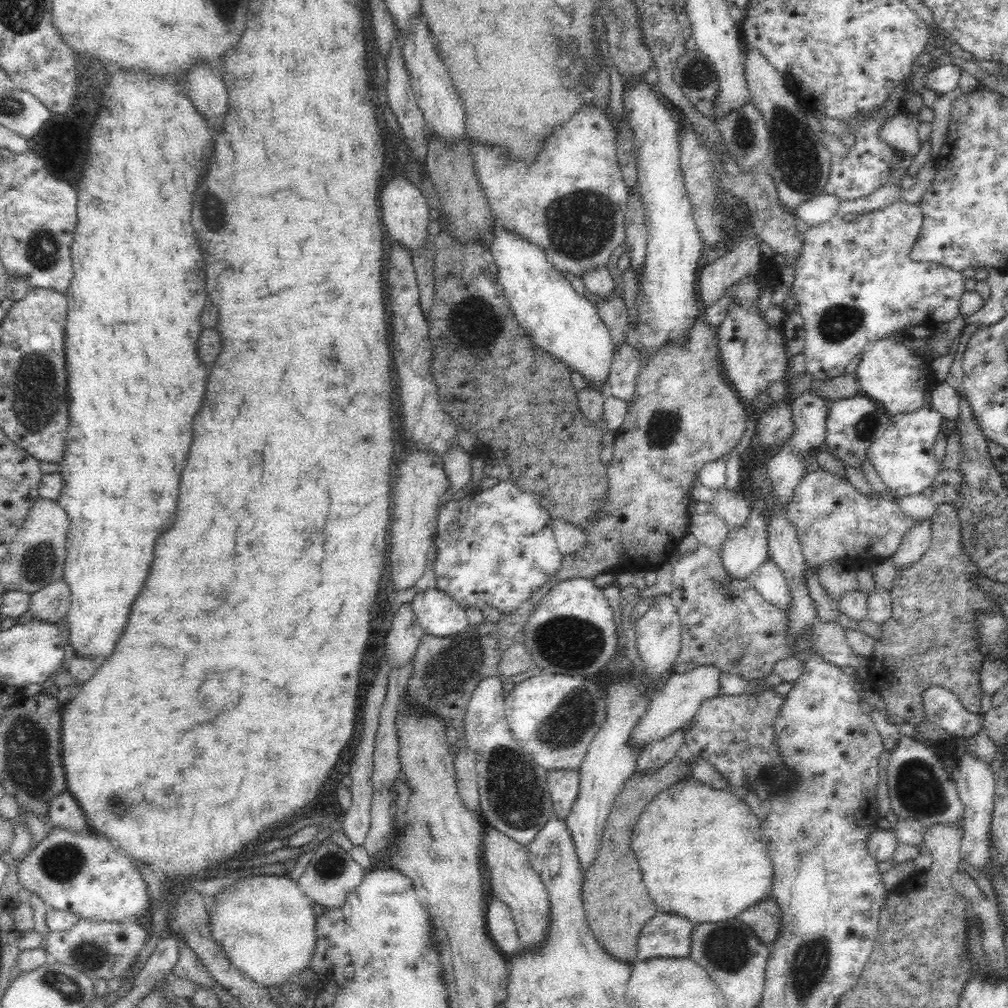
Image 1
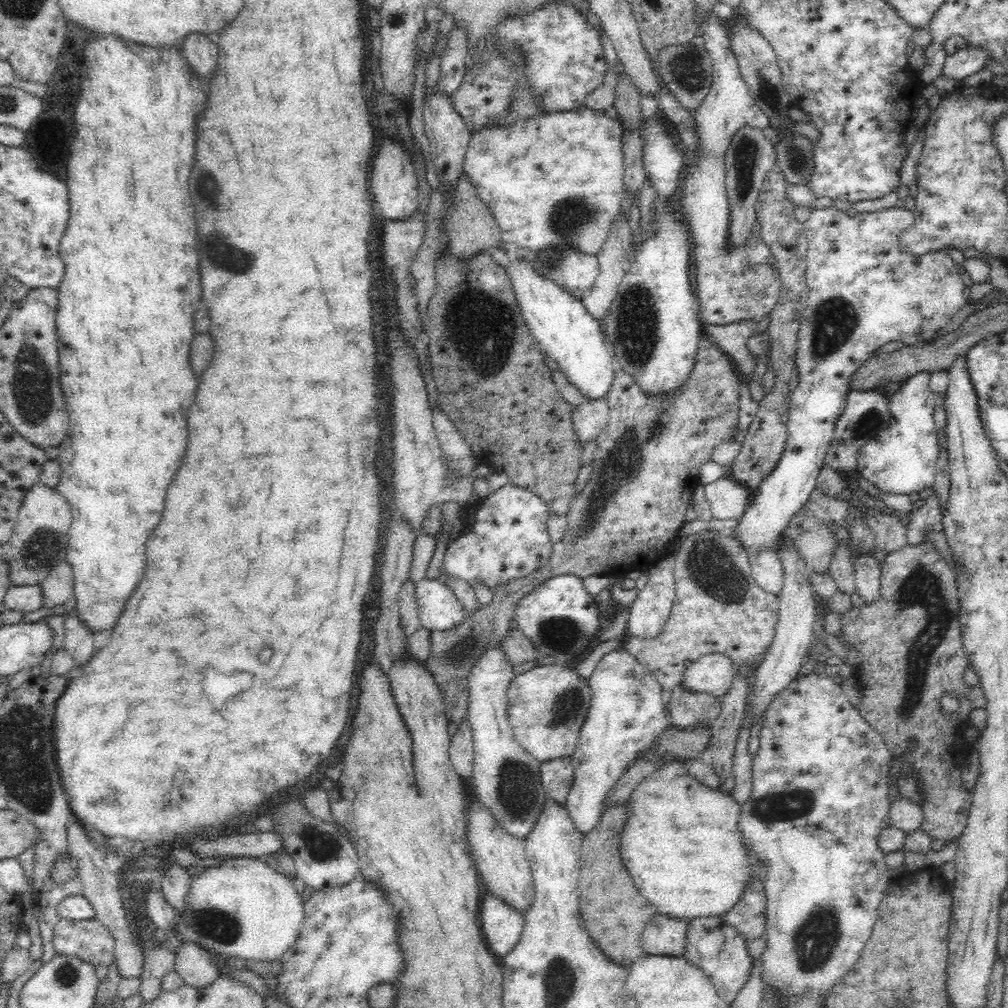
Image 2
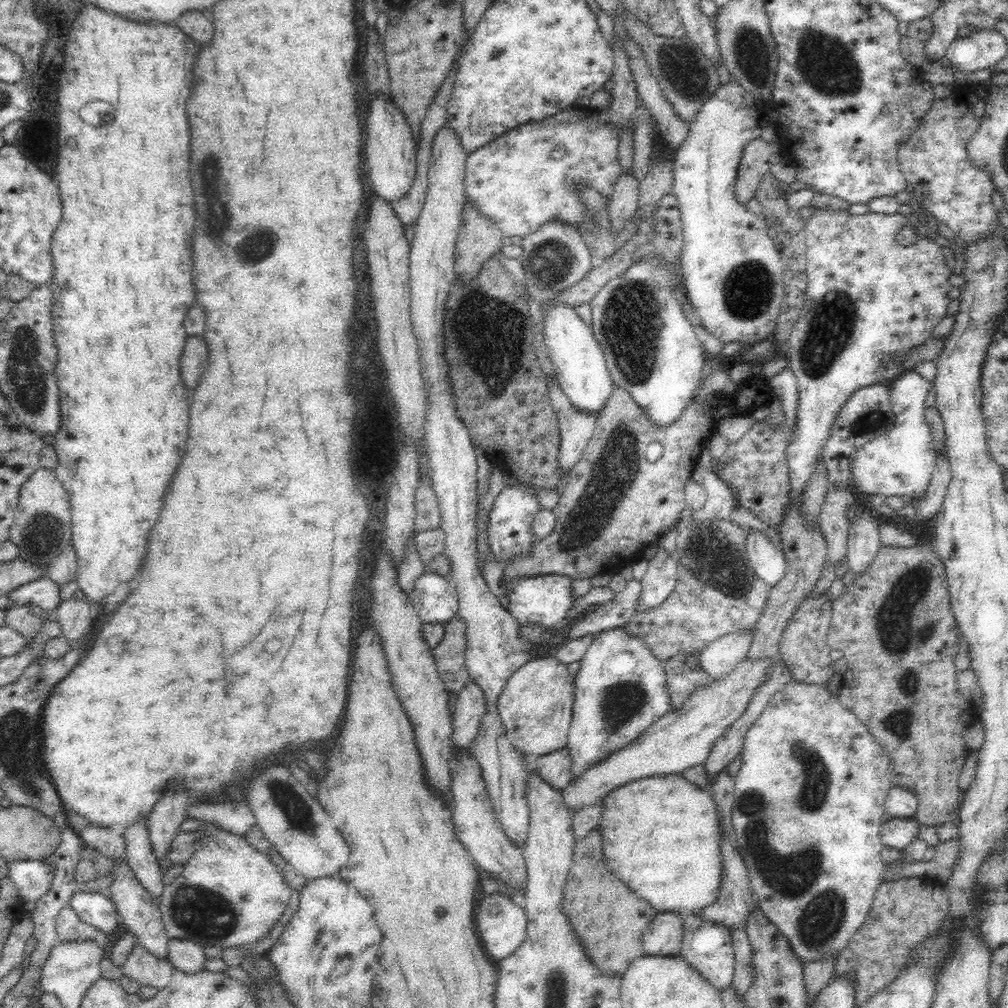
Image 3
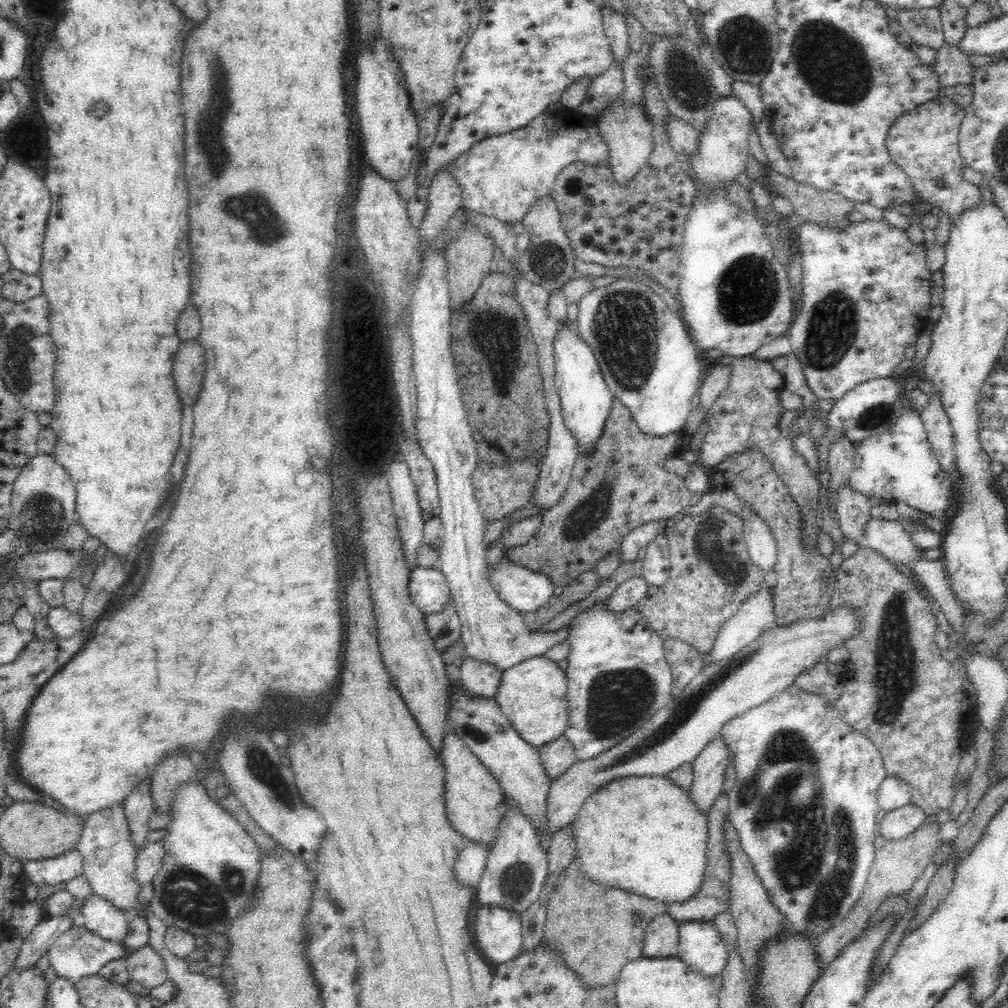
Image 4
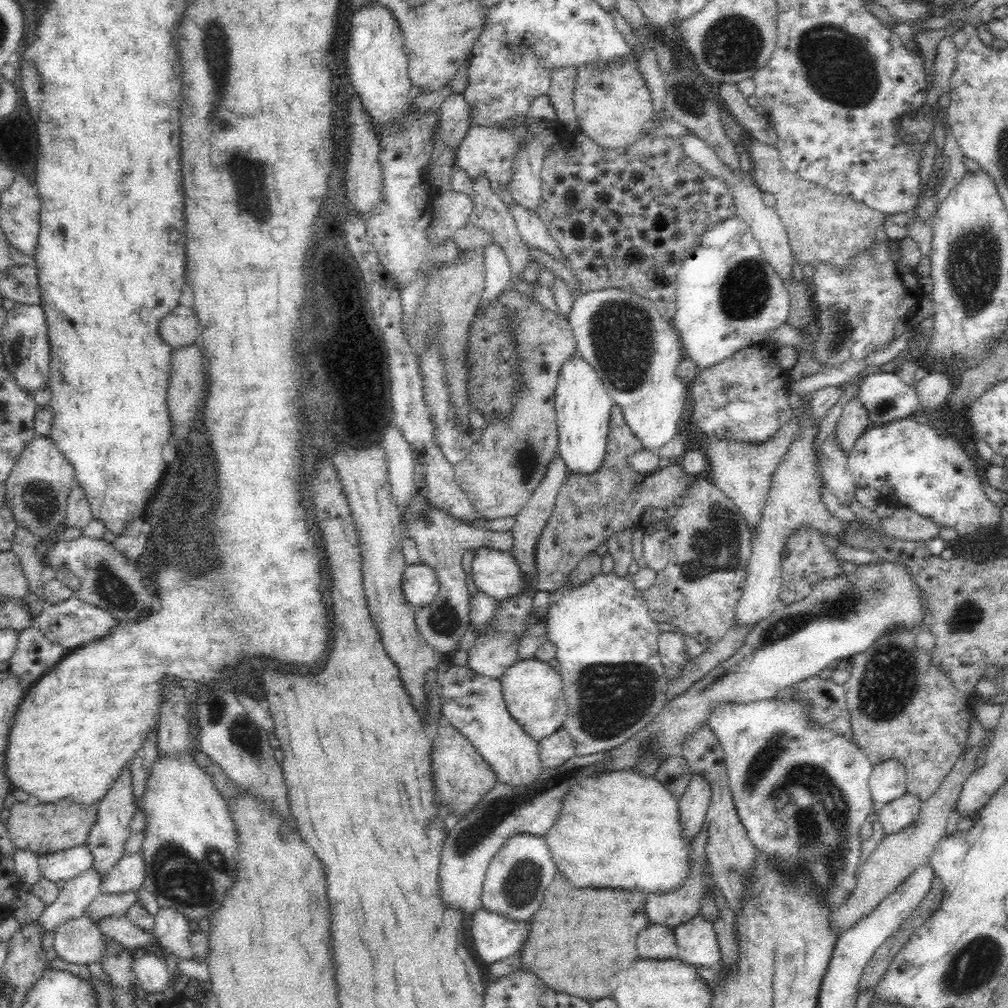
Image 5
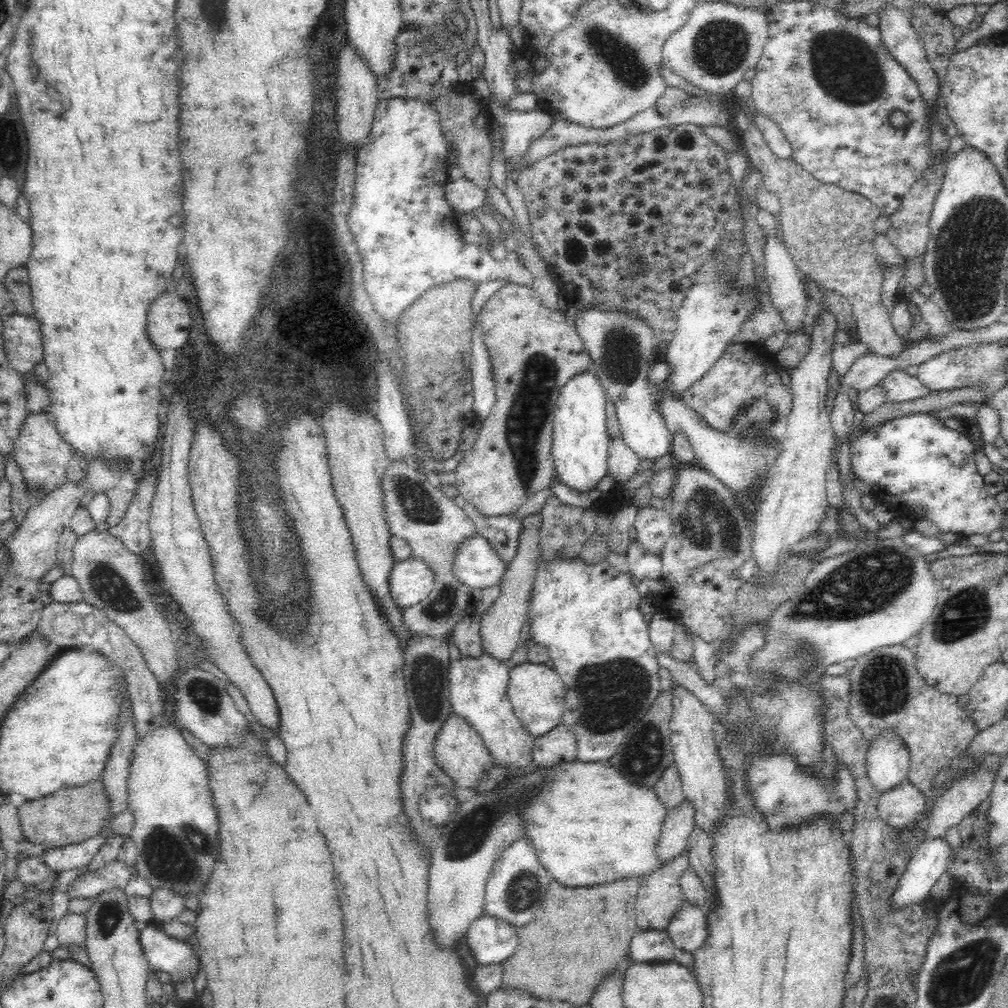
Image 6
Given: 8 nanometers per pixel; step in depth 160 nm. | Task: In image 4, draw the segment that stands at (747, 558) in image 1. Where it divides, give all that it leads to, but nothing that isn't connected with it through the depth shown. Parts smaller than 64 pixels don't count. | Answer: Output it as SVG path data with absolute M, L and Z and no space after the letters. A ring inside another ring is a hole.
M884 218L874 220L864 219L860 222L850 222L844 228L832 228L831 226L821 226L817 222L805 222L798 226L801 259L803 266L803 294L798 302L798 307L793 318L793 322L788 328L787 334L790 339L792 350L790 353L796 355L800 361L804 379L808 390L816 395L819 400L832 400L833 404L840 400L848 391L851 391L857 384L871 381L877 378L888 378L895 376L895 370L903 360L904 351L910 346L914 346L919 338L919 334L928 328L929 313L932 306L932 274L926 265L926 247L923 244L915 243L908 237L906 228L891 225Z

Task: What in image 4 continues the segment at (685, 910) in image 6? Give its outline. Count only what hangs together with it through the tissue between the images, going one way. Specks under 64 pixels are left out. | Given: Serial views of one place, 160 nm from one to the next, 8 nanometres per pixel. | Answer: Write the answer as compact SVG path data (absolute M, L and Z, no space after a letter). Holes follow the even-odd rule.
M688 920L679 923L678 956L695 971L714 978L721 976L729 949L714 921Z

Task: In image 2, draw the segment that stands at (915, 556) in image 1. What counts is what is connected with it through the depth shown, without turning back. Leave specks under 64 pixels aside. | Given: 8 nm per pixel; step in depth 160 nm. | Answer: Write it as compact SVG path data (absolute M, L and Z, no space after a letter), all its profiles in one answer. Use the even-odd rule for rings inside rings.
M926 492L926 503L909 514L909 521L904 524L908 547L916 547L928 540L928 532L932 532L943 518L938 499L934 492Z

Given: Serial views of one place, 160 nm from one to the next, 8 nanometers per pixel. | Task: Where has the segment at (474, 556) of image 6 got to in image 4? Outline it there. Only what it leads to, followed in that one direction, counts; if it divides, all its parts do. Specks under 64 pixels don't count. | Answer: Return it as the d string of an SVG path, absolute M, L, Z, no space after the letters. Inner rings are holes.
M504 557L499 565L489 569L492 587L514 610L524 614L538 611L551 603L556 585L547 575L512 563Z

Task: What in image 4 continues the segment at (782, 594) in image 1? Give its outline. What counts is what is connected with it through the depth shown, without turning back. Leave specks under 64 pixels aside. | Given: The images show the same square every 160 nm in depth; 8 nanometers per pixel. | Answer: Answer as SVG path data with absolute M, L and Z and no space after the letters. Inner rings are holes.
M747 504L743 508L741 520L747 552L752 563L760 567L764 574L772 572L776 566L777 545L770 528Z

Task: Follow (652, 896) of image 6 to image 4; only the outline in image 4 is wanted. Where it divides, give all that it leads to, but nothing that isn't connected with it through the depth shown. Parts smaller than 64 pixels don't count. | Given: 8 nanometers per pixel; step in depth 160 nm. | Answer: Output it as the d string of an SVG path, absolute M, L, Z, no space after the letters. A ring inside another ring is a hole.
M721 792L707 812L707 867L705 868L704 880L700 885L699 891L686 902L672 903L664 906L664 911L667 911L667 913L678 923L688 920L710 922L716 919L719 914L725 913L726 911L729 912L729 900L731 899L730 879L732 871L729 850L725 843L723 829L723 824L729 820L729 802L728 794L726 792Z

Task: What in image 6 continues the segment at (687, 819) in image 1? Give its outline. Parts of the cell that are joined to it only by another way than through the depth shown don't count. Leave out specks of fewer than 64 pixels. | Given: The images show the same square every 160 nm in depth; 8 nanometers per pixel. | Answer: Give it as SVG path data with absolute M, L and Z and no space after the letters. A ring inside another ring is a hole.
M574 760L555 764L554 766L544 769L545 774L547 774L546 786L542 788L537 797L531 800L531 803L528 803L527 807L523 810L523 818L525 818L525 826L527 826L525 828L524 837L531 840L537 858L539 858L539 861L546 867L546 870L552 875L553 879L557 880L562 886L591 887L614 882L615 880L622 880L622 878L630 878L630 876L642 880L646 875L663 867L663 864L666 862L659 860L657 846L659 844L660 834L662 834L663 831L663 822L666 818L668 808L660 803L658 795L656 795L656 792L654 792L652 788L632 784L632 781L626 780L626 778L616 770L616 767L601 761L587 763Z

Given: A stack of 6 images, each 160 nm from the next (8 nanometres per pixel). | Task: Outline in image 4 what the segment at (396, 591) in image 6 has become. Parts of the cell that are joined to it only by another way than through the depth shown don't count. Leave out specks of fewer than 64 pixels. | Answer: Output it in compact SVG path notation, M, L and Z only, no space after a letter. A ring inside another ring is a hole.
M416 567L410 573L409 593L425 615L440 612L451 600L449 583L439 568Z

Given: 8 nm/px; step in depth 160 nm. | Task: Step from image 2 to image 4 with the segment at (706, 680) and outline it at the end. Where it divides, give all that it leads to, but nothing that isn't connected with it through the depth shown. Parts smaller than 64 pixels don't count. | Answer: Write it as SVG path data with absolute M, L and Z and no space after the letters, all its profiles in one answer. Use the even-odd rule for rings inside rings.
M764 584L758 594L745 600L739 611L722 624L712 644L712 651L705 655L705 659L716 664L726 658L732 658L774 625L771 586Z

